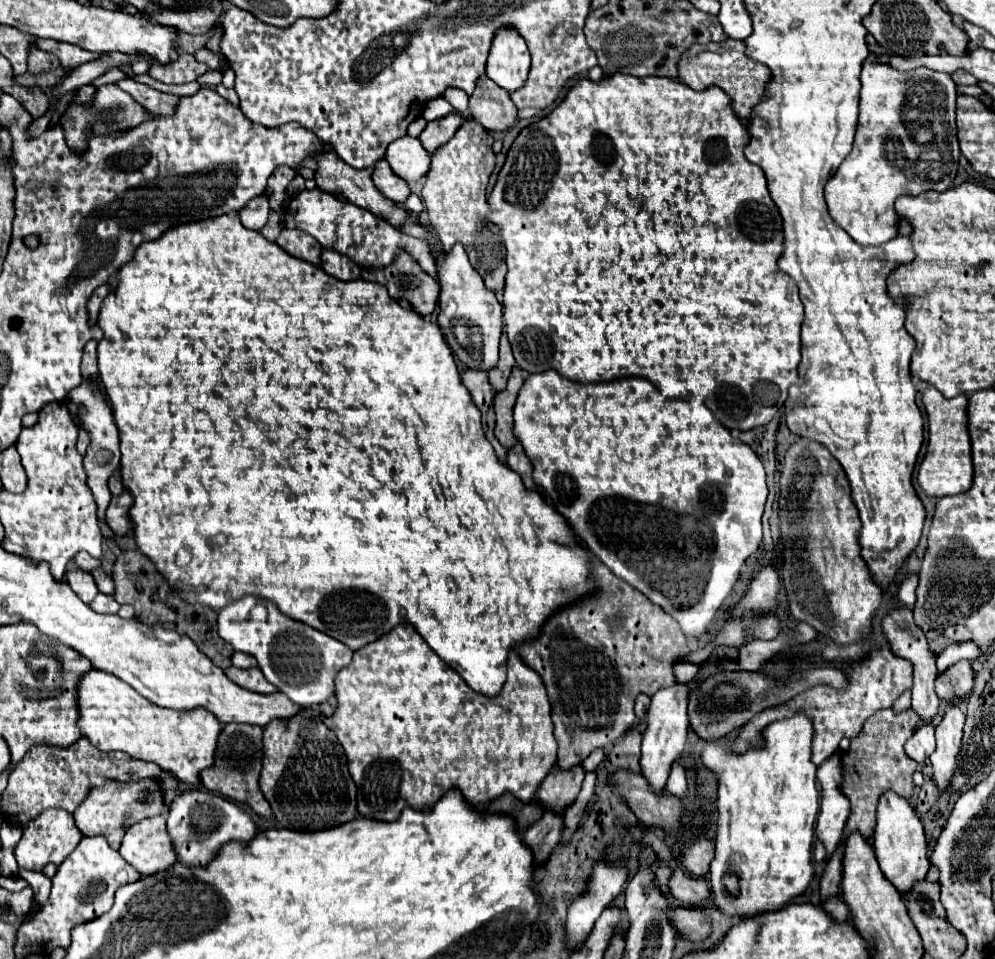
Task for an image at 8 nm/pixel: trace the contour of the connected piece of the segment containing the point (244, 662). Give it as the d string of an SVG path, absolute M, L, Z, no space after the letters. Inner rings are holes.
M236 651L232 655L232 665L236 667L242 667L242 669L250 669L250 667L256 667L256 659L248 653L242 653L242 651Z

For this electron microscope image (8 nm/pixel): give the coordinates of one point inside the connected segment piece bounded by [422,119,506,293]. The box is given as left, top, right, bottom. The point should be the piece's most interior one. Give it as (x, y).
(454, 193)

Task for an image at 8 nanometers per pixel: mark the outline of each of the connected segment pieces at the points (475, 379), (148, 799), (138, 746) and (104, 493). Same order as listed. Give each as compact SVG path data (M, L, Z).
M466 369L462 375L462 383L466 385L466 389L472 395L472 401L476 403L476 407L482 411L482 425L484 425L484 433L486 439L492 443L496 457L506 463L506 449L498 443L498 439L494 437L494 409L492 409L492 399L494 399L494 391L488 383L488 375L486 373L476 373Z
M146 777L138 779L134 783L122 783L116 779L108 779L102 787L94 787L90 795L84 799L80 809L74 813L74 821L82 835L104 835L112 849L120 847L120 841L124 837L124 829L128 825L134 825L146 817L156 817L162 815L168 809L166 799L164 799L164 789L162 781L156 777Z
M90 669L78 681L78 729L100 751L124 751L134 759L156 763L172 771L180 781L198 785L202 769L212 765L214 749L220 735L220 721L204 707L176 711L144 701L128 683L112 673Z
M94 377L84 379L80 387L72 389L72 393L68 393L66 407L68 407L70 413L76 413L76 417L82 421L84 431L90 435L90 447L88 447L86 457L84 457L84 469L86 469L86 475L88 475L88 487L90 487L90 491L94 495L94 501L98 503L98 517L100 517L100 521L106 523L104 515L106 515L108 503L112 499L112 495L108 491L108 477L120 467L120 451L118 451L120 433L118 433L118 429L114 425L110 405L108 405L108 401L104 401L100 381L94 379Z

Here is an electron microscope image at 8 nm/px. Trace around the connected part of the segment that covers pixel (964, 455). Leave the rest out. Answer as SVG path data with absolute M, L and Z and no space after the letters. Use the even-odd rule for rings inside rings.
M928 387L924 391L922 401L928 413L930 439L928 439L928 451L918 469L918 485L926 491L926 495L932 495L932 497L964 493L970 489L972 475L974 475L972 457L970 457L970 435L968 435L968 423L966 423L968 397L958 395L954 399L946 399L942 397L938 389Z

